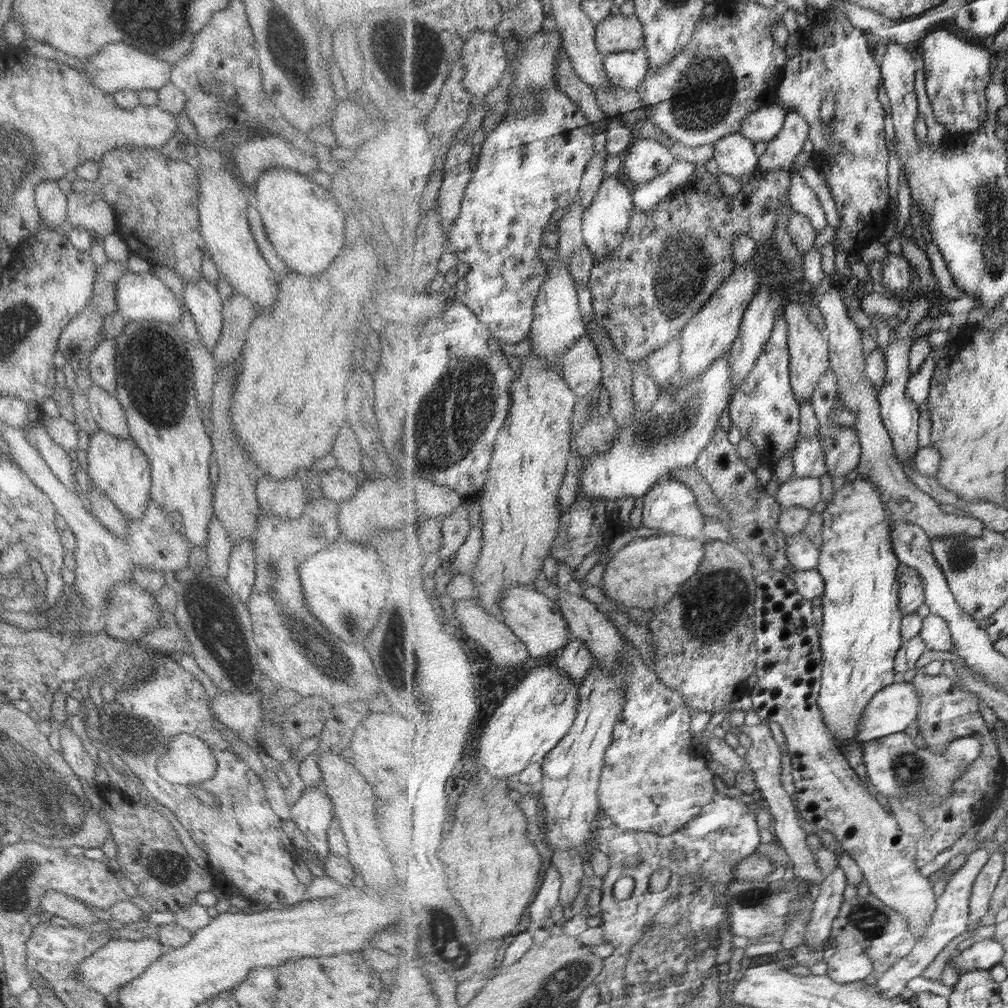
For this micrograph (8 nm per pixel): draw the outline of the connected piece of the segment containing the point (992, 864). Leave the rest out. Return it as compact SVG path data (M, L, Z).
M995 851L987 864L981 869L974 882L970 898L970 921L968 930L979 929L979 920L990 910L990 902L996 886L1005 870L1005 856L1003 851Z

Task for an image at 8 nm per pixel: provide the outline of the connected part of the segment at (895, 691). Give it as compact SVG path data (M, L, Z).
M897 680L877 693L865 709L858 726L856 742L871 742L907 730L920 714L920 694L912 682Z

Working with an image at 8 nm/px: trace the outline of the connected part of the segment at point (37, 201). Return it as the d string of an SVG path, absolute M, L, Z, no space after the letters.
M54 181L40 182L34 186L34 205L40 218L48 225L66 227L66 194Z

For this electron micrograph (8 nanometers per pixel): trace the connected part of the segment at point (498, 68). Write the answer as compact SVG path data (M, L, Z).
M475 32L464 45L463 86L472 94L489 94L509 67L509 54L497 33Z

